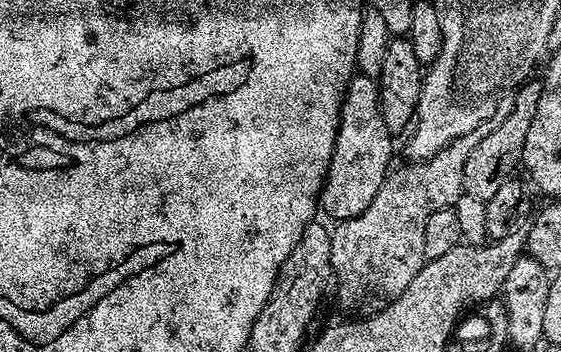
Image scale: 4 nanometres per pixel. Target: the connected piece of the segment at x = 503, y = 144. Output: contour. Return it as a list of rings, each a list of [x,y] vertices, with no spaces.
[[[527,80],[517,87],[514,94],[514,102],[509,103],[510,111],[505,120],[496,124],[472,153],[468,155],[468,161],[464,163],[463,191],[478,197],[480,201],[487,203],[492,196],[496,196],[500,184],[504,184],[519,169],[522,153],[524,152],[524,140],[528,136],[528,128],[532,128],[532,116],[536,116],[536,104],[540,104],[540,92],[542,83],[538,80]]]

